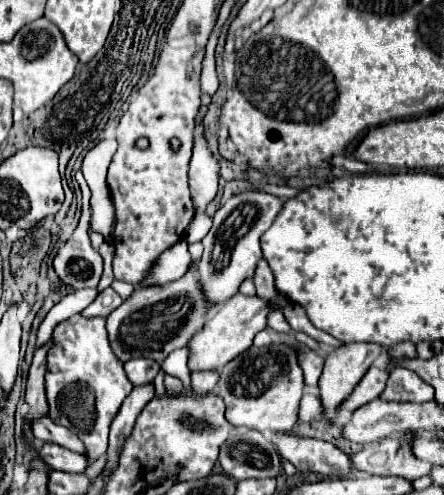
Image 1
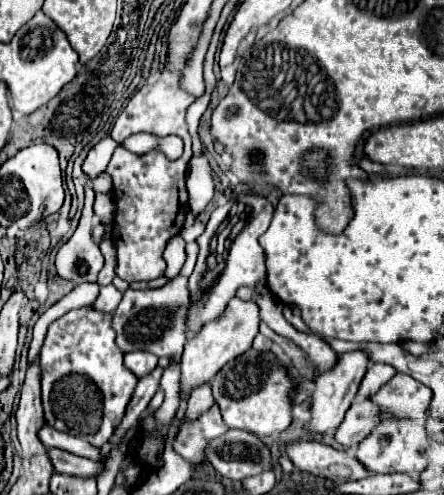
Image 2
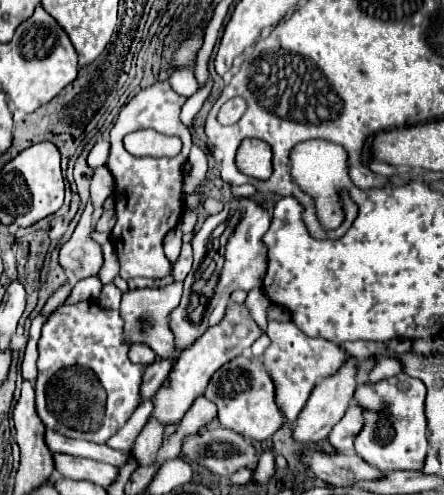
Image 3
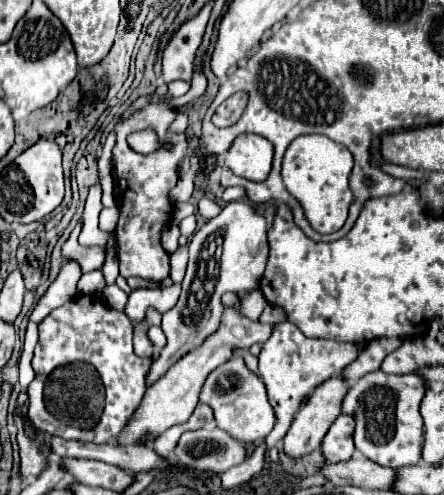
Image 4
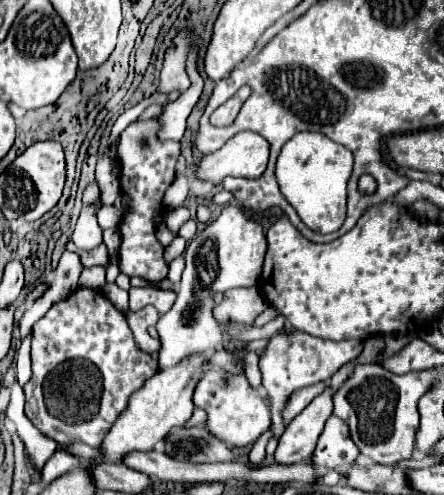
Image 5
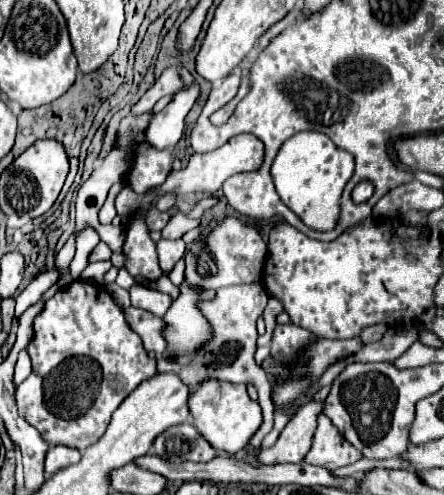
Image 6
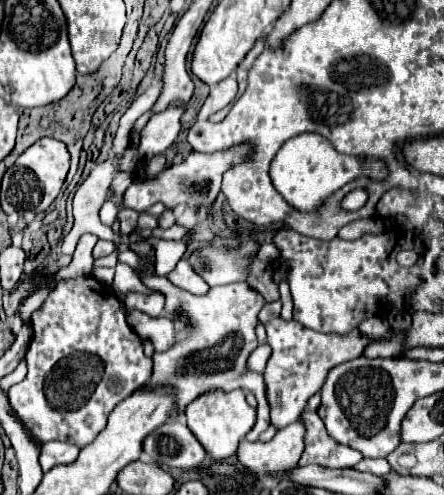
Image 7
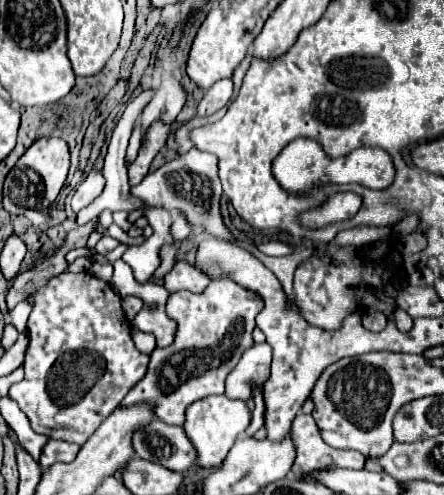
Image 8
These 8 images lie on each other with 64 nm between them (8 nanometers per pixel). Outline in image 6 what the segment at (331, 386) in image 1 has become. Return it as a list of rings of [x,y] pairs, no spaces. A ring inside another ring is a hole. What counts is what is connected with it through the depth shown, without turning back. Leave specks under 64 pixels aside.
[[[306,402],[294,418],[282,430],[278,442],[272,448],[260,448],[256,458],[262,464],[282,464],[282,462],[302,462],[308,448],[312,446],[312,436],[316,430],[318,416],[324,414],[324,402]]]

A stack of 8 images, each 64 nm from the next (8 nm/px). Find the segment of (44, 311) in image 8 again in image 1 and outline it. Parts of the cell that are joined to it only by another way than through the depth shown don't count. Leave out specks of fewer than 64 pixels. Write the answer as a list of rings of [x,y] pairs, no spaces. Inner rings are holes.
[[[72,316],[60,322],[52,334],[54,348],[48,354],[46,396],[50,404],[50,418],[56,424],[68,426],[86,446],[86,458],[92,466],[108,450],[108,426],[116,416],[122,400],[134,388],[122,368],[122,362],[112,354],[106,336],[104,318]]]

